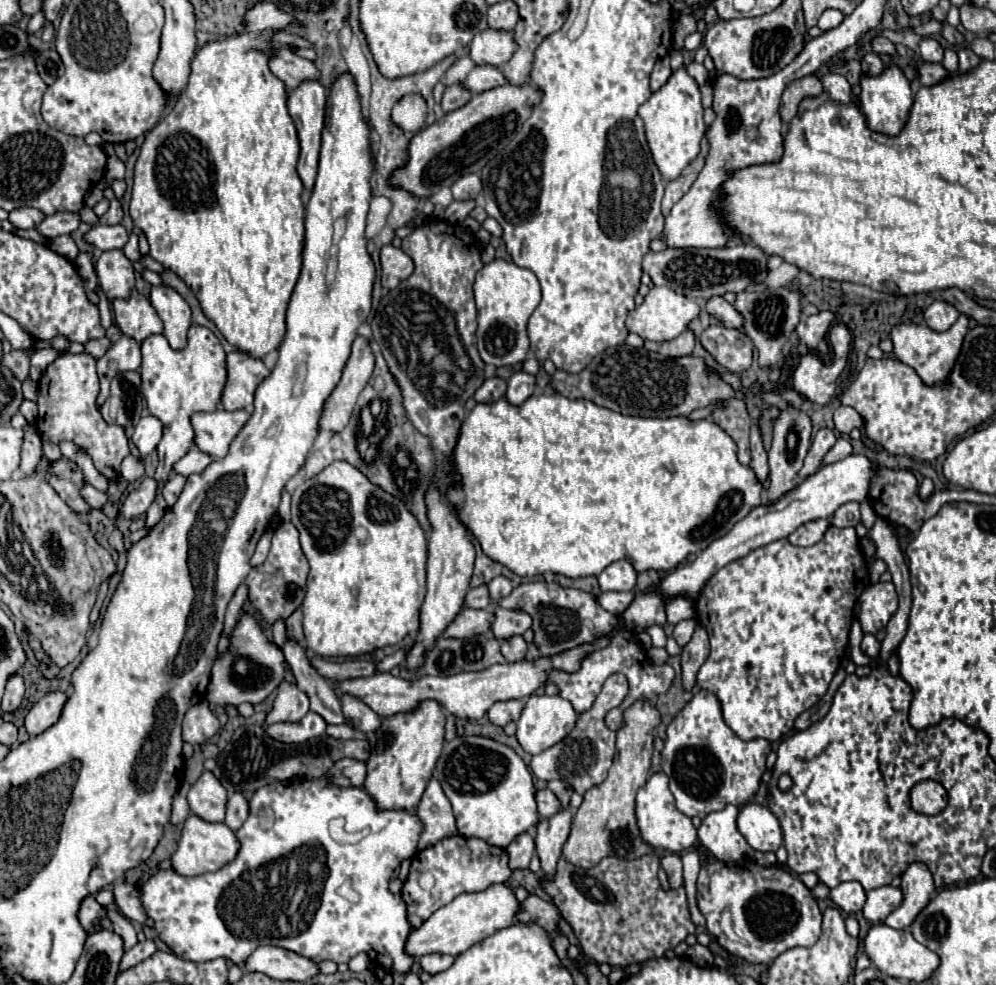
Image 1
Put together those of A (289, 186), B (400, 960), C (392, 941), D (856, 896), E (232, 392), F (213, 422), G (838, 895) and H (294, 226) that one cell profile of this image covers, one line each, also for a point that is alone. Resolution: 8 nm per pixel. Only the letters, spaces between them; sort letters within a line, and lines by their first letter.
A H
B C
D G
E
F

